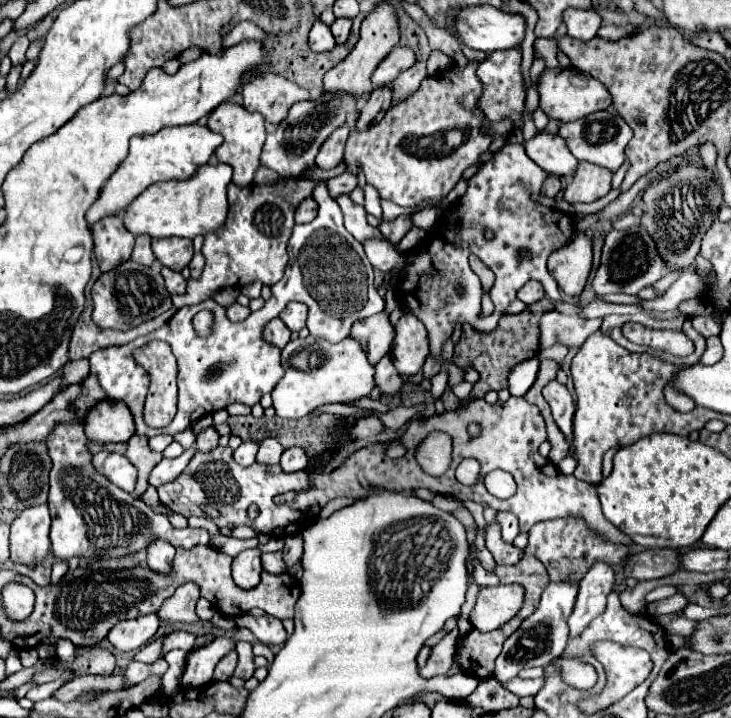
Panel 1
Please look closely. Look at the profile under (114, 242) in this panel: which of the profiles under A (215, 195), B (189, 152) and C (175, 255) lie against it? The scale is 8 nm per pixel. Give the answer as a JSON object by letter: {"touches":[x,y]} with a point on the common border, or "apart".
{"A":{"touches":[125,228]},"B":{"touches":[106,216]},"C":"apart"}

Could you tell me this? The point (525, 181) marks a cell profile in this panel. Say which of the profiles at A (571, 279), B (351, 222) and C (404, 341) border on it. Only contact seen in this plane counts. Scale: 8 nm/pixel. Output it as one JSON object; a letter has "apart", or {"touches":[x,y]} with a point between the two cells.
{"A":{"touches":[547,260]},"B":{"touches":[371,237]},"C":{"touches":[424,326]}}

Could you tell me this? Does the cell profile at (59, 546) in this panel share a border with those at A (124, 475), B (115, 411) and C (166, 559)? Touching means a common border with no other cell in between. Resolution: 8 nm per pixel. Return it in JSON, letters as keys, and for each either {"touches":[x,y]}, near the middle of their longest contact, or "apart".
{"A":{"touches":[108,478]},"B":{"touches":[86,417]},"C":{"touches":[162,538]}}

